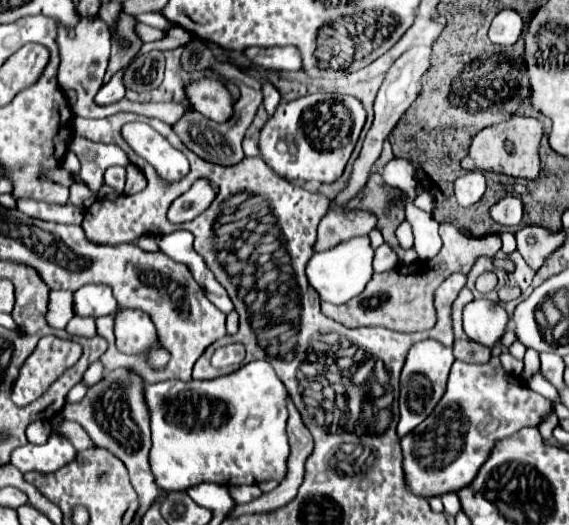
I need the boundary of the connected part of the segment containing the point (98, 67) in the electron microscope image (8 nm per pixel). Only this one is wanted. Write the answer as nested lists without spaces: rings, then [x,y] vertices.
[[[82,18],[74,30],[74,36],[68,38],[64,28],[60,26],[60,70],[58,70],[58,82],[62,90],[76,90],[78,100],[72,106],[76,116],[82,118],[102,118],[102,112],[96,112],[96,102],[94,96],[102,86],[102,78],[108,66],[108,28],[96,18]]]

